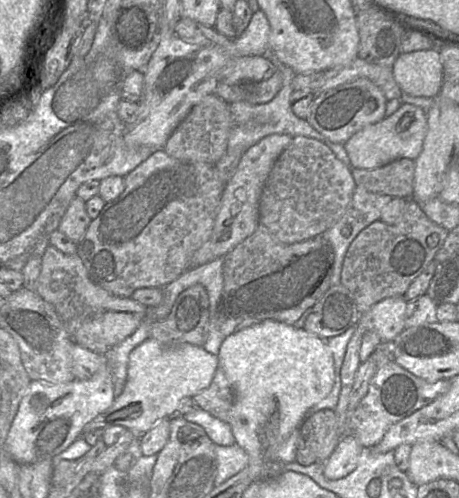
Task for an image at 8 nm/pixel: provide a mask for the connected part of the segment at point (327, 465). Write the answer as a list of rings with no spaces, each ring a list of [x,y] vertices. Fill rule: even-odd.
[[[346,434],[324,463],[324,475],[327,479],[344,478],[358,465],[363,446],[353,434]]]

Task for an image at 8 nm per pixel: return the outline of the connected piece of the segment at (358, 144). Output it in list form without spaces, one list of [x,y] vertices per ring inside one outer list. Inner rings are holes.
[[[402,103],[394,114],[366,126],[344,144],[350,166],[374,169],[401,158],[415,160],[422,151],[427,131],[427,112],[417,106]]]

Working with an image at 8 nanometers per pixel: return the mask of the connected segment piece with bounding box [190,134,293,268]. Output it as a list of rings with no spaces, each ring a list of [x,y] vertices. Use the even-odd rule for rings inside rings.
[[[272,134],[261,139],[243,154],[225,186],[210,237],[193,254],[190,268],[226,255],[254,232],[259,223],[259,203],[266,180],[274,163],[292,140],[293,137],[287,134]]]

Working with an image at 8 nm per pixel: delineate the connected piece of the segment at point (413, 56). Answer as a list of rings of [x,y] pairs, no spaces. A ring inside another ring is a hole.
[[[438,49],[400,53],[392,72],[401,91],[414,97],[435,98],[443,83],[443,65]]]

